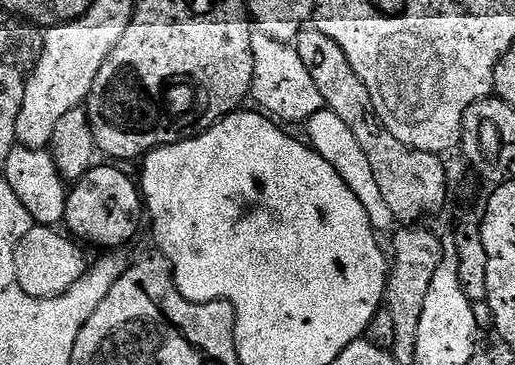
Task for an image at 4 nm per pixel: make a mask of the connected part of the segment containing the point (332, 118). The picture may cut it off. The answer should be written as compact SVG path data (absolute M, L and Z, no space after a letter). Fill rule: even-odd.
M324 108L318 110L305 123L305 130L307 130L305 138L311 149L316 150L321 156L321 160L325 160L325 164L333 167L333 172L337 172L337 176L341 176L341 180L345 180L349 192L353 192L353 196L357 196L357 200L361 200L361 208L365 208L365 213L369 215L372 228L377 232L387 229L390 231L396 225L395 217L393 212L389 212L389 204L385 204L385 199L381 196L381 188L373 176L373 168L369 168L369 160L365 157L365 152L361 148L361 143L357 141L357 136L353 136L349 124L344 124L341 116L337 116L337 112Z

